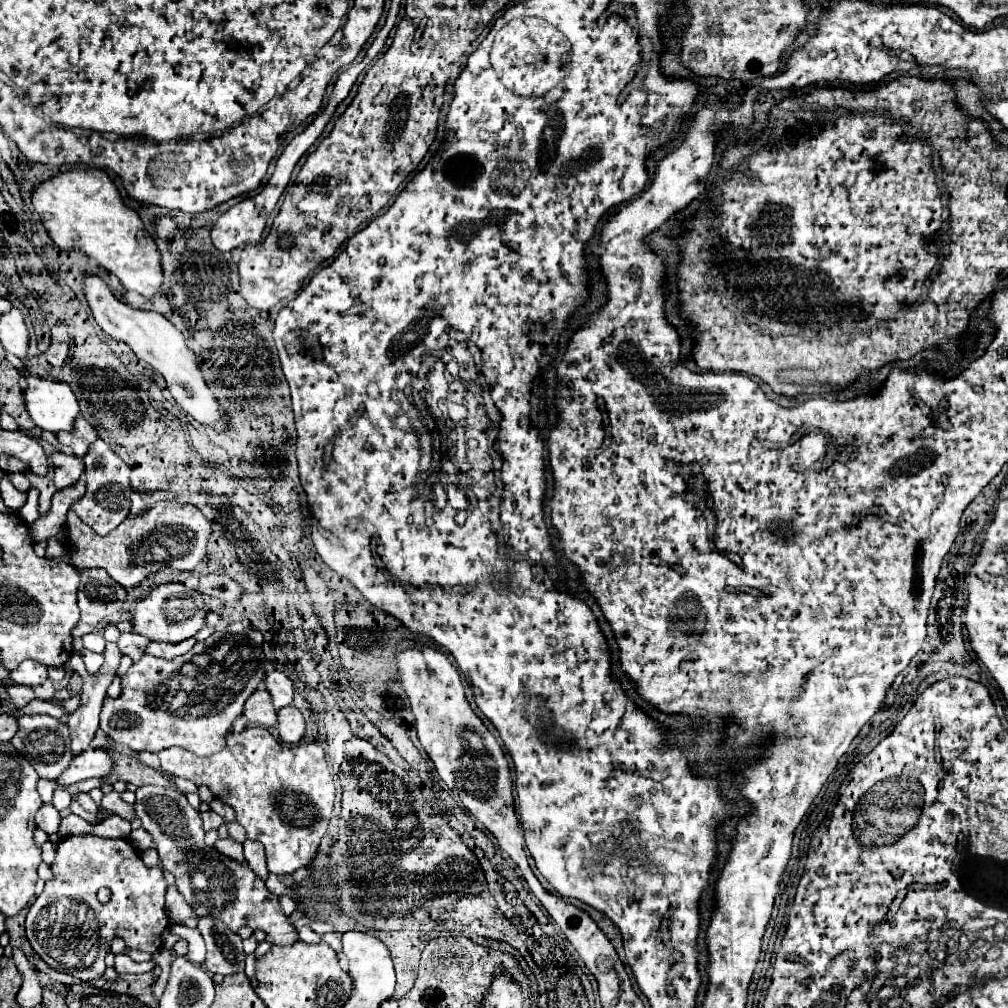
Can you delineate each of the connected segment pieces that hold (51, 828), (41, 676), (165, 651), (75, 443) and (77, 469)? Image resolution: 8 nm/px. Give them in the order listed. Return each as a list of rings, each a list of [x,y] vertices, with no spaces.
[[[43,804],[43,806],[39,808],[39,812],[35,814],[35,822],[37,822],[37,828],[45,830],[47,834],[57,832],[57,828],[59,828],[57,808],[55,808],[53,804]]]
[[[25,660],[17,670],[15,670],[15,682],[23,686],[41,686],[47,680],[47,666],[41,666],[33,660]]]
[[[187,638],[185,642],[179,642],[177,644],[151,642],[151,644],[147,646],[147,654],[159,656],[159,658],[165,658],[165,660],[171,660],[171,658],[177,658],[177,656],[183,656],[185,652],[189,652],[195,642],[197,642],[195,638]]]
[[[77,416],[75,424],[73,424],[73,430],[57,434],[57,440],[61,444],[65,444],[67,448],[71,448],[77,456],[83,456],[87,452],[89,444],[93,440],[97,440],[97,432],[95,432],[95,428],[83,416]]]
[[[55,452],[51,456],[53,462],[53,472],[55,472],[55,486],[57,490],[63,490],[71,484],[75,484],[83,472],[83,460],[77,456],[69,456],[63,452]]]

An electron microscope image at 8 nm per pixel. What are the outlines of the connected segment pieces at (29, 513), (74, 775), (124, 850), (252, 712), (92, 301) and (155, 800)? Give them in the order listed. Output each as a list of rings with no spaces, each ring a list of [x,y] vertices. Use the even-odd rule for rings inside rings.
[[[31,487],[28,491],[27,501],[19,510],[19,516],[29,525],[33,524],[40,516],[38,511],[39,490]]]
[[[89,748],[71,760],[69,768],[65,770],[65,774],[61,774],[59,782],[69,786],[69,784],[81,782],[85,778],[105,776],[113,770],[113,766],[115,766],[115,762],[105,748]]]
[[[93,834],[67,836],[61,840],[61,846],[57,846],[51,872],[53,878],[45,882],[43,892],[35,898],[25,918],[29,944],[51,968],[89,982],[103,976],[105,956],[109,954],[113,938],[123,938],[129,950],[149,954],[161,950],[161,932],[169,926],[163,868],[147,868],[127,840]],[[99,888],[111,890],[107,904],[99,904]]]
[[[261,686],[257,688],[249,700],[247,700],[247,714],[243,710],[243,716],[255,724],[255,726],[265,726],[265,728],[271,728],[277,724],[277,710],[273,708],[273,702],[271,702],[271,694]]]
[[[85,274],[83,292],[93,312],[93,318],[97,320],[101,330],[113,340],[125,342],[139,360],[153,366],[165,378],[167,390],[171,392],[171,396],[177,400],[179,406],[183,406],[193,418],[197,418],[203,424],[225,426],[225,418],[229,418],[229,414],[221,410],[219,400],[213,396],[211,388],[207,386],[195,352],[187,348],[183,334],[163,314],[129,308],[127,304],[119,302],[113,296],[111,288],[99,276],[93,276],[93,274]]]
[[[141,786],[135,794],[137,816],[143,828],[151,834],[163,868],[175,876],[179,892],[197,916],[217,918],[233,932],[239,932],[245,926],[251,930],[263,930],[267,942],[279,946],[291,946],[299,940],[297,928],[279,904],[279,896],[269,892],[249,864],[231,860],[205,844],[201,814],[187,802],[183,792],[165,786]]]

